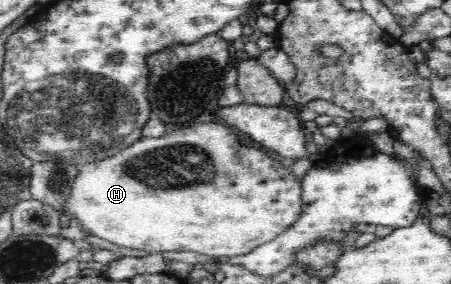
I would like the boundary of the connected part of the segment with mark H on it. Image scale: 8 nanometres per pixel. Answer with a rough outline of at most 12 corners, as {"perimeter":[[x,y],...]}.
{"perimeter":[[231,126],[84,164],[64,225],[149,253],[249,253],[301,183]]}

